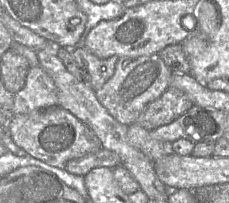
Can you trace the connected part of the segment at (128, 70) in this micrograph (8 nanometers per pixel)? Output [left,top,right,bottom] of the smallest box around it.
[96,54,173,125]

